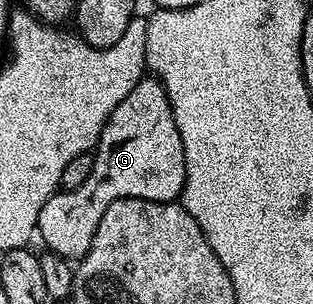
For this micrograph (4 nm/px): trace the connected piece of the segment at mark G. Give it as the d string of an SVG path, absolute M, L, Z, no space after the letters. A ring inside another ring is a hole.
M144 78L121 98L118 106L109 114L105 126L99 135L99 143L93 149L95 161L93 170L89 170L89 178L77 186L77 190L56 191L48 198L45 206L41 206L39 215L38 239L47 243L50 251L64 256L65 259L78 262L88 252L93 242L93 234L109 206L113 202L123 200L127 196L140 196L142 200L166 200L175 202L182 197L185 174L185 146L181 142L181 134L177 130L177 122L173 118L171 103L167 91L157 78Z

